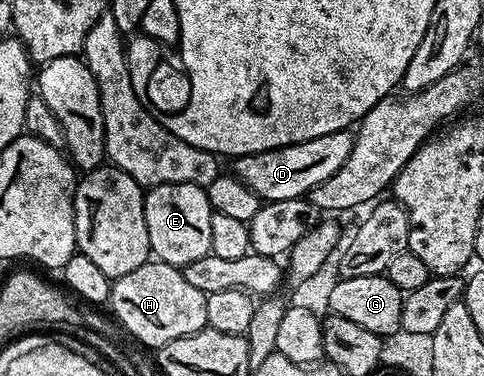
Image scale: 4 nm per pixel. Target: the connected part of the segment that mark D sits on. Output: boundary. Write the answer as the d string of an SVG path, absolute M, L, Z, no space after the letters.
M351 130L335 131L322 137L314 137L310 141L295 143L289 147L275 147L269 151L259 151L249 155L235 156L234 174L241 179L261 200L273 203L287 199L299 199L307 196L314 185L322 185L326 177L334 177L338 169L350 157L350 149L354 135Z

